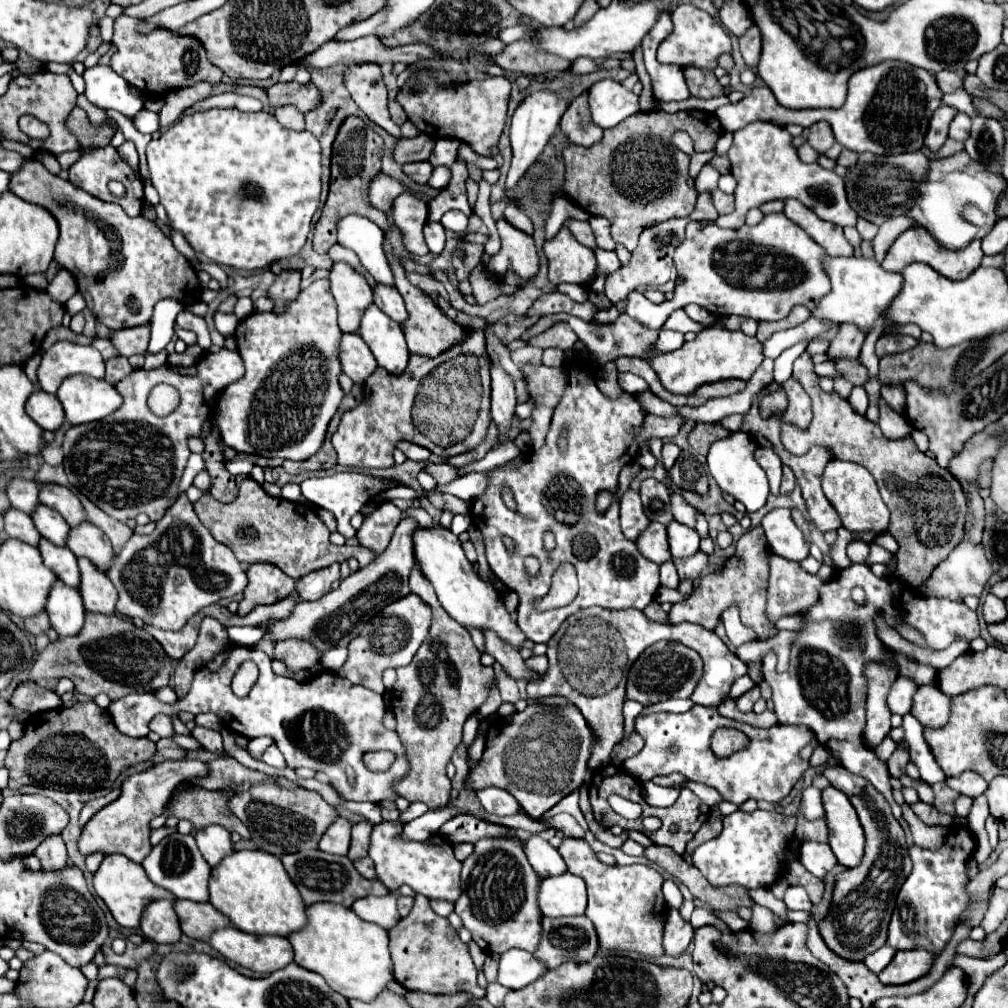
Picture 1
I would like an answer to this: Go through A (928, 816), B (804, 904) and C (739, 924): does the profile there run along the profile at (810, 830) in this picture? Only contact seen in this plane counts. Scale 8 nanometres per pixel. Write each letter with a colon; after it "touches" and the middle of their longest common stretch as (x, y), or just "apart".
A: apart
B: apart
C: apart

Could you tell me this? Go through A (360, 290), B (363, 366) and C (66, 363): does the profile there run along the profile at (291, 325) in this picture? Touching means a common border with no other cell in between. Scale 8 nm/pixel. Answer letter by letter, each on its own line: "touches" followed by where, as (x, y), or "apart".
A: touches (335, 305)
B: touches (338, 353)
C: apart

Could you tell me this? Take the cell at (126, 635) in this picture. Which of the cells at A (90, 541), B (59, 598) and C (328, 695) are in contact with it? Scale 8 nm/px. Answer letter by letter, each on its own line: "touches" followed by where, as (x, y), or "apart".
A: apart
B: touches (79, 630)
C: touches (132, 692)

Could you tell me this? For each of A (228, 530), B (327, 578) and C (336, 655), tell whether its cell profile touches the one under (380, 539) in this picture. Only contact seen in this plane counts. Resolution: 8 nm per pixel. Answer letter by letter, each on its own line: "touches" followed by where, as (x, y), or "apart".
A: touches (368, 549)
B: apart
C: apart

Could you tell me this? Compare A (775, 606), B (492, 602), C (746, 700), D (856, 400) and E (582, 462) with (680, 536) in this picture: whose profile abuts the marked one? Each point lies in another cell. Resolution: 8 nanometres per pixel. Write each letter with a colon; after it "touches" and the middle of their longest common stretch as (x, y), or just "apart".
A: apart
B: apart
C: apart
D: apart
E: apart

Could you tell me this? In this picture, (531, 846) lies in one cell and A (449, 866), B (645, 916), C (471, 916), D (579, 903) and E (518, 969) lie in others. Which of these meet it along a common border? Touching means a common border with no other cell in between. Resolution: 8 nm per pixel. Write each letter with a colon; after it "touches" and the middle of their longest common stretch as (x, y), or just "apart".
A: apart
B: touches (562, 859)
C: touches (529, 862)
D: touches (554, 875)
E: apart

